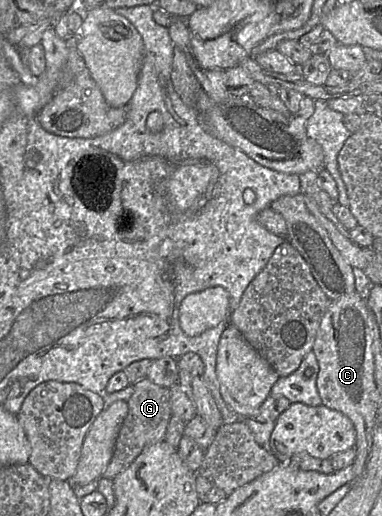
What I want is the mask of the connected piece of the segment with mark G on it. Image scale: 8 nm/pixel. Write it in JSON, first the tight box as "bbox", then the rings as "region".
{"bbox":[102,377,172,480],"region":[[[146,377],[132,386],[134,392],[127,402],[127,416],[119,430],[111,461],[102,474],[103,478],[109,480],[113,480],[127,469],[147,446],[165,440],[172,417],[169,389],[152,383]]]}

